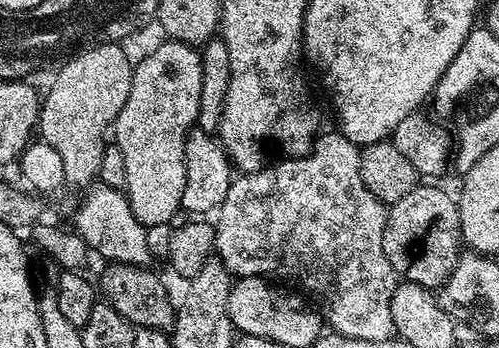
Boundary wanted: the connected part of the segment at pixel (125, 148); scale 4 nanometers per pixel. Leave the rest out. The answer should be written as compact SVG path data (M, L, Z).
M167 39L159 46L155 54L148 55L143 62L135 65L131 78L131 94L123 102L117 119L111 129L117 135L115 146L123 154L123 163L127 165L127 178L123 189L129 200L131 212L146 228L168 224L176 212L182 211L181 199L183 186L187 178L185 169L185 143L187 134L195 127L199 114L199 89L203 86L203 66L201 52L192 44Z

